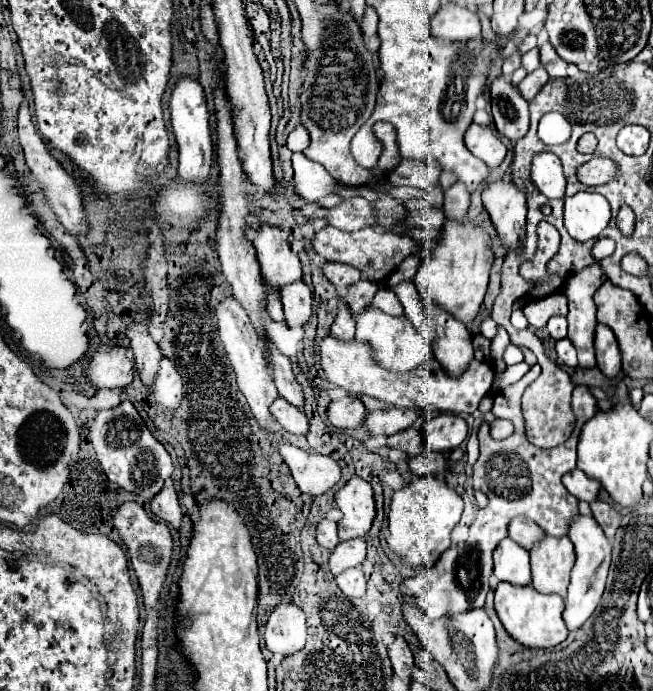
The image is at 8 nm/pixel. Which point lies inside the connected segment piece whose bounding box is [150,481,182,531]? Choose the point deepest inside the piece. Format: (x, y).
(165, 506)

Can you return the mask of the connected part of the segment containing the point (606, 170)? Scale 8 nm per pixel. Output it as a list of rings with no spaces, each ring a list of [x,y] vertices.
[[[596,157],[592,161],[580,165],[576,169],[576,177],[586,187],[594,187],[594,185],[604,185],[608,179],[615,177],[617,171],[618,167],[612,160]]]

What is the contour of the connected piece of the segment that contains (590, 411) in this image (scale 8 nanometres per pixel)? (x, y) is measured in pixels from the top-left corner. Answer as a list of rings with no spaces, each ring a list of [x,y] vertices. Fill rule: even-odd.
[[[537,363],[514,385],[502,389],[498,395],[494,395],[494,407],[492,413],[498,419],[510,419],[514,423],[514,435],[504,441],[494,441],[488,435],[488,425],[480,425],[478,429],[478,441],[480,441],[480,457],[474,463],[474,489],[480,489],[488,495],[490,503],[488,507],[480,509],[476,515],[476,521],[470,527],[470,537],[464,545],[458,545],[454,549],[448,549],[442,553],[438,563],[428,569],[420,571],[416,577],[410,577],[402,583],[402,593],[406,597],[416,597],[414,605],[430,619],[436,621],[444,615],[452,613],[466,613],[470,609],[484,607],[486,593],[490,591],[490,577],[492,577],[492,551],[496,545],[508,537],[508,523],[522,515],[530,517],[534,523],[538,523],[548,535],[552,537],[564,537],[568,531],[568,521],[578,515],[578,499],[566,491],[562,485],[562,475],[576,469],[576,445],[578,435],[584,425],[584,421],[592,419],[598,413],[598,401],[590,393],[586,385],[574,387],[572,395],[572,407],[578,419],[578,425],[572,433],[572,437],[556,447],[556,449],[536,449],[528,443],[524,437],[524,417],[520,409],[520,399],[527,386],[529,386],[541,373],[541,367]]]

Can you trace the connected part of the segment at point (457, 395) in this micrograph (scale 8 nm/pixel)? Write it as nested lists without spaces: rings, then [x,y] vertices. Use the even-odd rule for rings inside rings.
[[[328,335],[322,345],[320,345],[320,361],[322,369],[326,373],[326,379],[336,385],[346,389],[352,395],[370,395],[380,401],[386,401],[388,405],[408,409],[408,407],[420,407],[424,411],[452,411],[458,415],[472,415],[478,409],[478,403],[482,401],[484,395],[490,393],[494,371],[488,363],[482,361],[472,361],[468,365],[464,377],[448,377],[440,365],[434,361],[426,361],[412,373],[388,373],[386,369],[380,369],[364,349],[364,345],[358,345],[358,341],[340,341]]]

